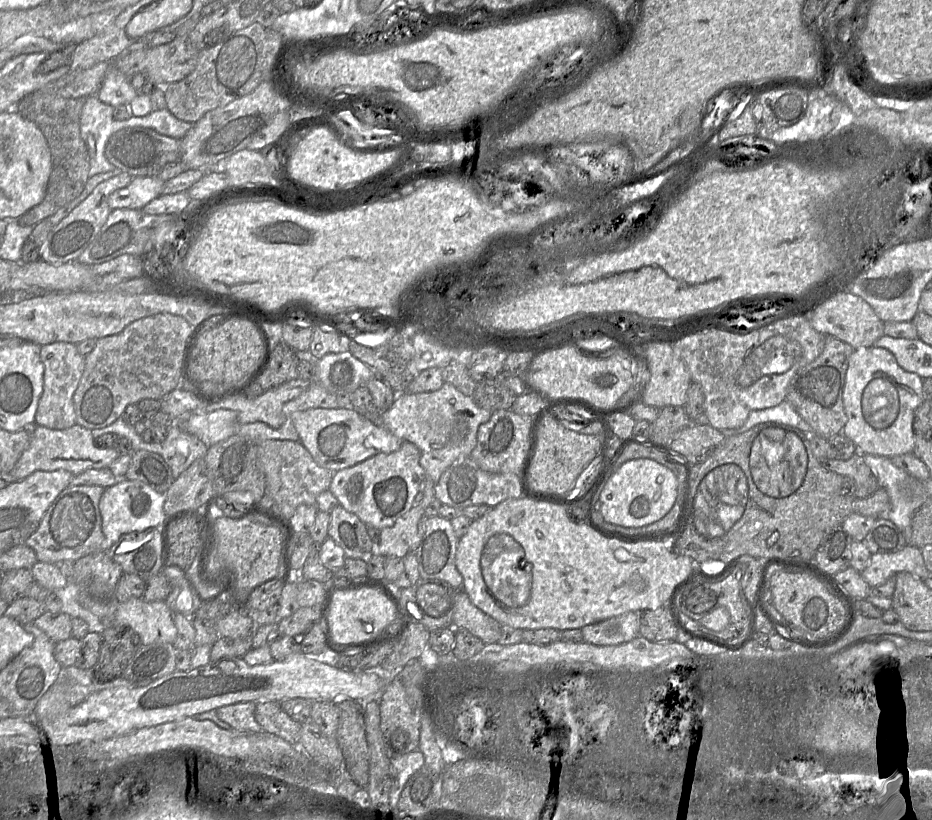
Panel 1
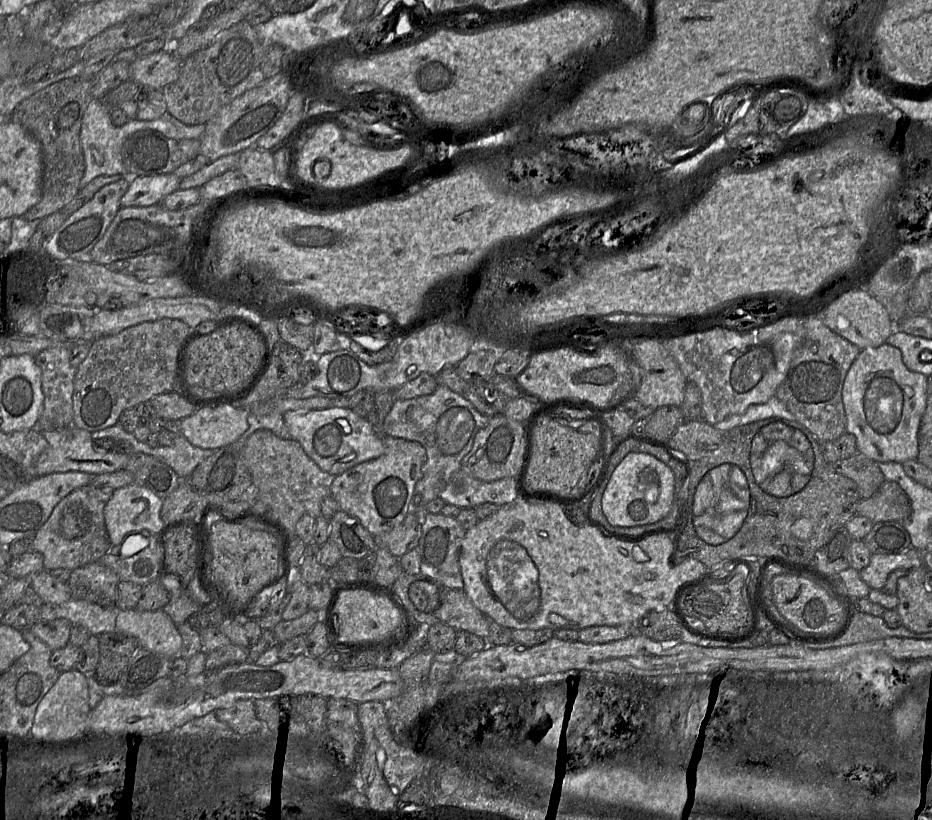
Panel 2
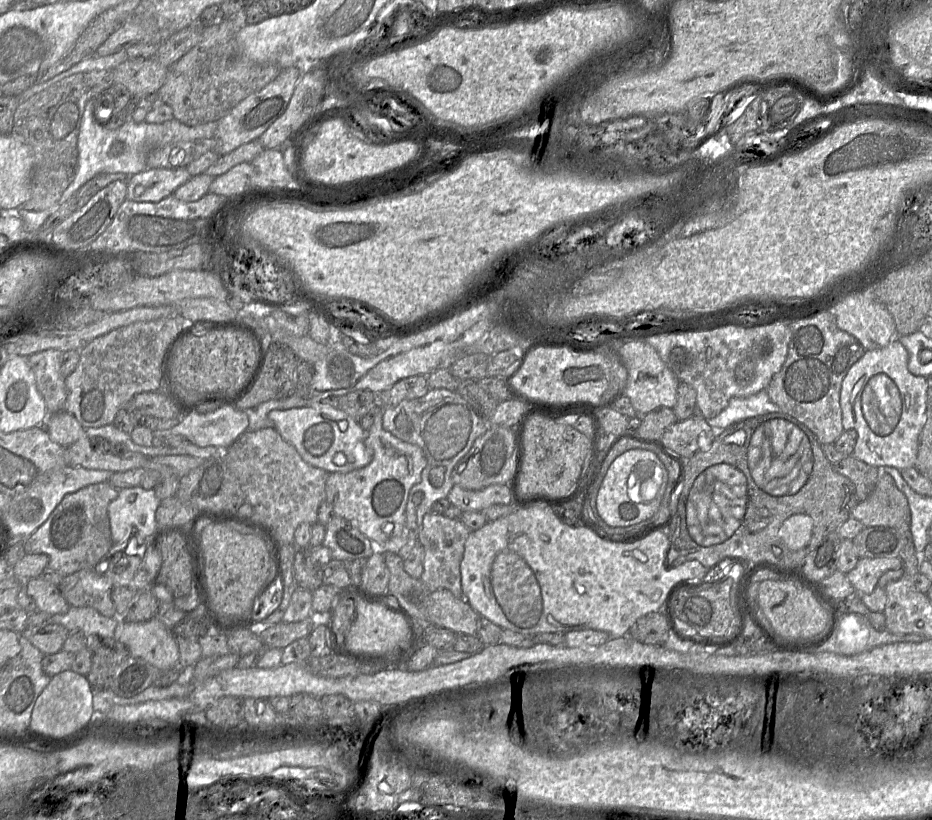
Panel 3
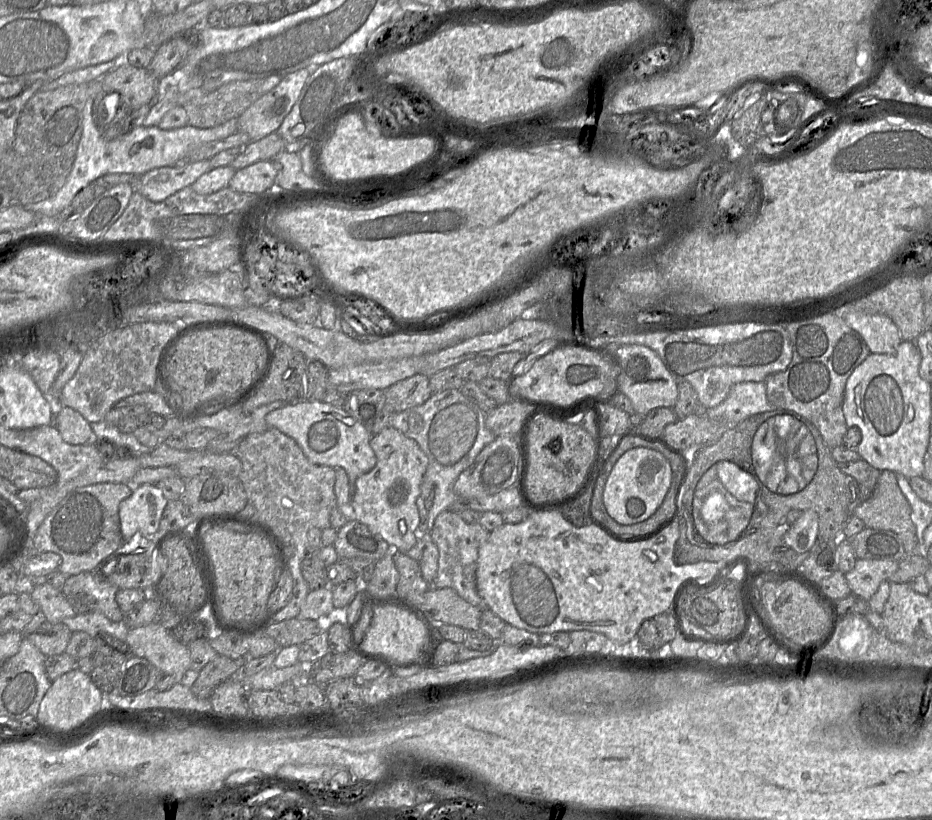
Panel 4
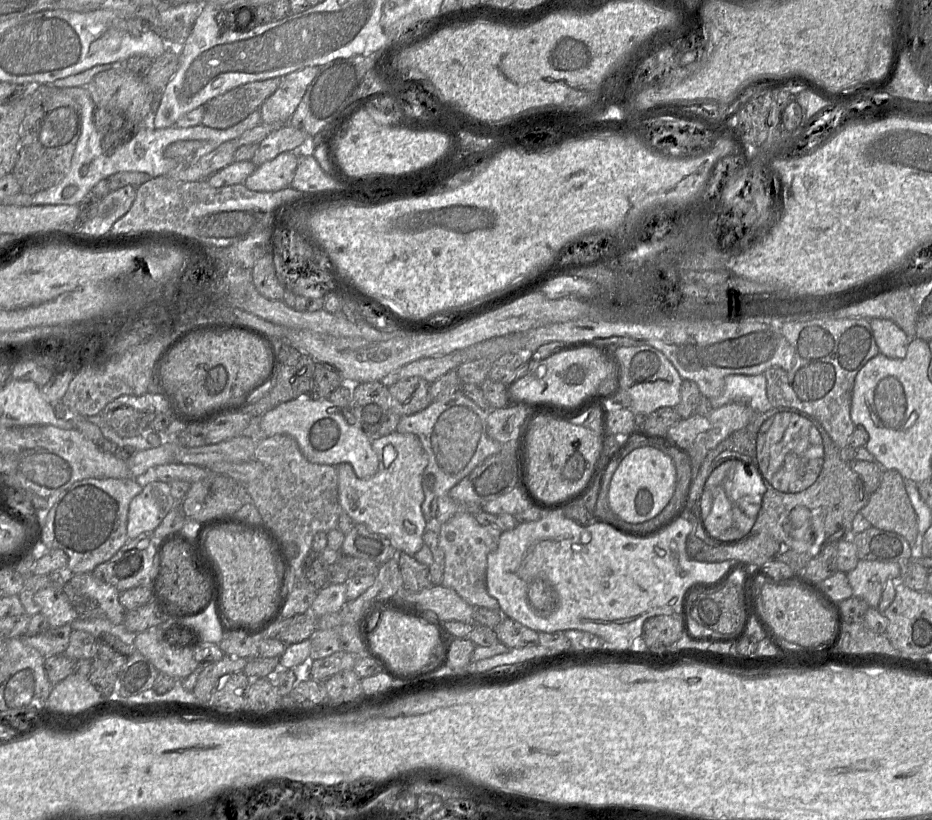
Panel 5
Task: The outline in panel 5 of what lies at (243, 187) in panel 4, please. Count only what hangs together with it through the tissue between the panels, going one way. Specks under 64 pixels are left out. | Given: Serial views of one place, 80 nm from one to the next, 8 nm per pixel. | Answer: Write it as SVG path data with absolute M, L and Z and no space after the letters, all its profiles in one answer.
M287 151L258 166L244 185L258 192L278 191L290 187L298 166L299 151Z

